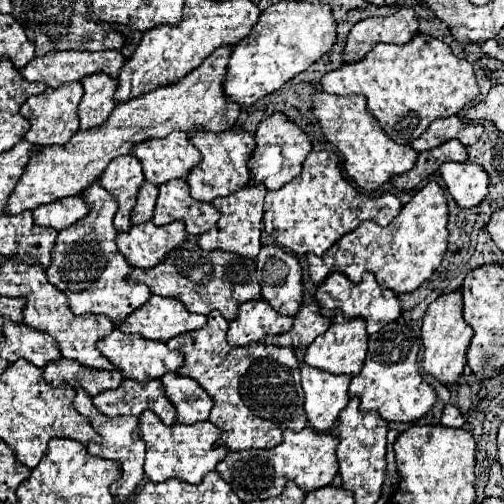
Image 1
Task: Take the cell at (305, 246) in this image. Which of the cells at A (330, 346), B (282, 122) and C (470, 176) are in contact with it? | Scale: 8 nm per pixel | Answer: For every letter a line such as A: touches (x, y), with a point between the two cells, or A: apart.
A: apart
B: touches (294, 177)
C: apart

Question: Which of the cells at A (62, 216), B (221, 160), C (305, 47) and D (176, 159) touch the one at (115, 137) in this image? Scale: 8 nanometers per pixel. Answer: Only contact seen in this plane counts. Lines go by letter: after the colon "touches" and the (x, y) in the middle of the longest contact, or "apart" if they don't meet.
A: touches (56, 200)
B: touches (210, 131)
C: touches (224, 79)
D: touches (157, 137)

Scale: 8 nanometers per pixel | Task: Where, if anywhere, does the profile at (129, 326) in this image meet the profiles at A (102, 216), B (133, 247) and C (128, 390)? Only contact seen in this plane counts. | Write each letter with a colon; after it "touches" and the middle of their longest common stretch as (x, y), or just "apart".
A: touches (135, 310)
B: apart
C: apart

